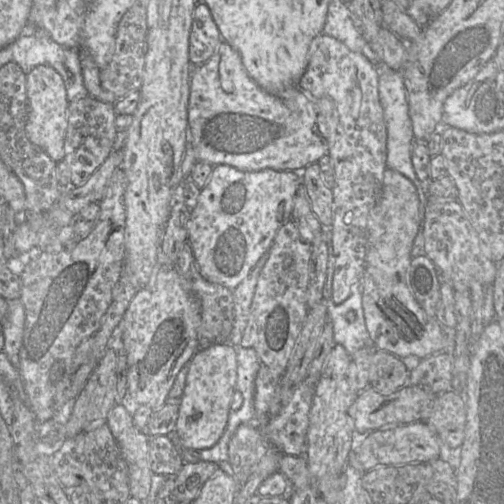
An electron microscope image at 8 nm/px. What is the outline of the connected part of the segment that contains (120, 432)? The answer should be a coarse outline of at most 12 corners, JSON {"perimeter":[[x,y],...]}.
{"perimeter":[[121,403],[106,423],[128,467],[130,496],[144,503],[154,474],[150,437]]}

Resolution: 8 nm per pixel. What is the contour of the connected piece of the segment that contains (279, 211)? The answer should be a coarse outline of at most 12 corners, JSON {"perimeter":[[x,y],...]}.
{"perimeter":[[213,166],[188,221],[233,291],[292,220],[301,172]]}

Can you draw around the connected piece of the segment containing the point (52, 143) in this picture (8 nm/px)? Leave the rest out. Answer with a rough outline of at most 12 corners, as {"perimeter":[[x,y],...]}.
{"perimeter":[[52,67],[26,75],[27,138],[64,159],[66,87]]}

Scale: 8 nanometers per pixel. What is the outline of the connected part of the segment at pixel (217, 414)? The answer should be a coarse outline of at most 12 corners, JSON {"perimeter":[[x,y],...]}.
{"perimeter":[[230,343],[190,360],[176,424],[186,448],[219,441],[237,376]]}

